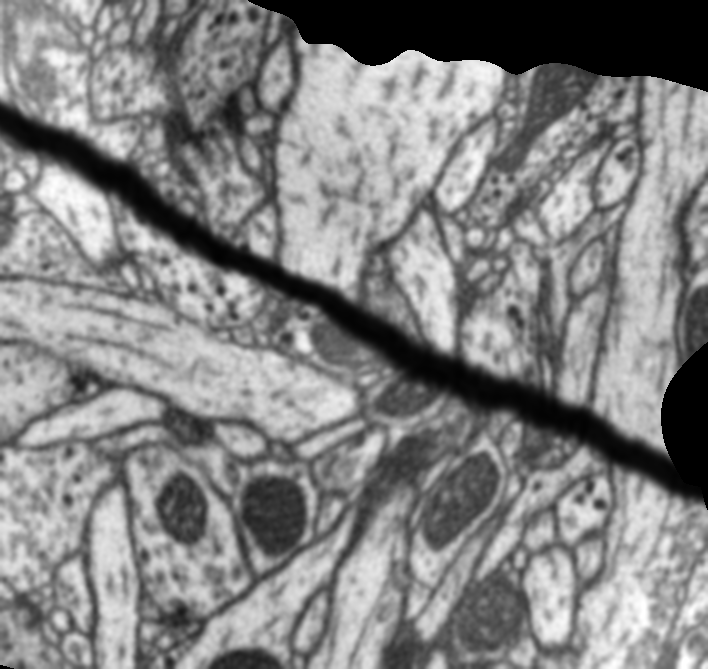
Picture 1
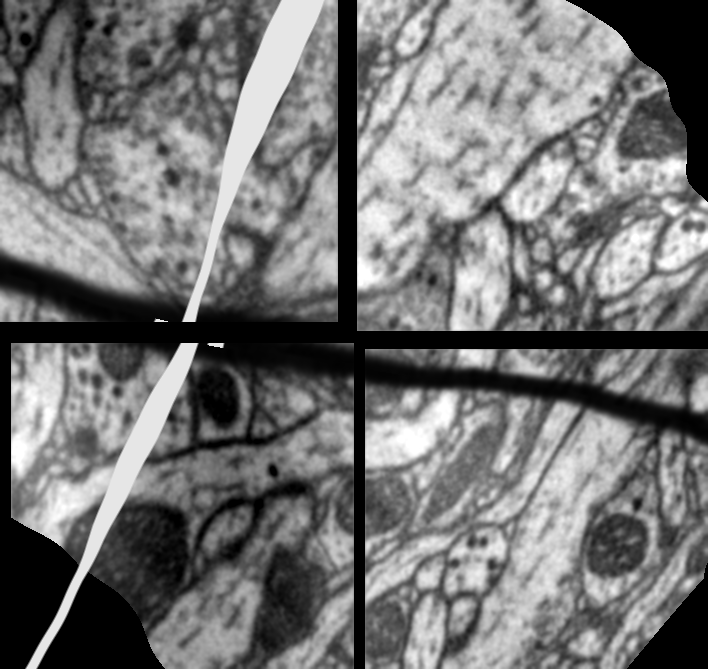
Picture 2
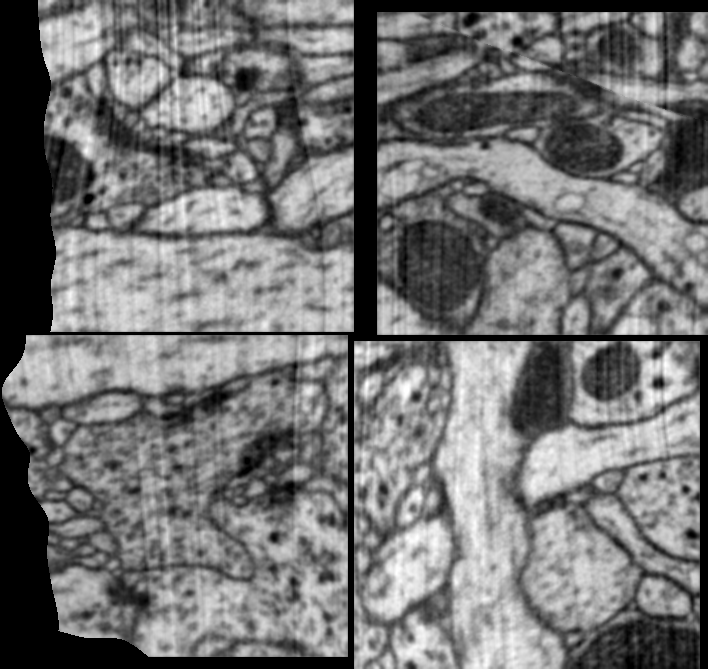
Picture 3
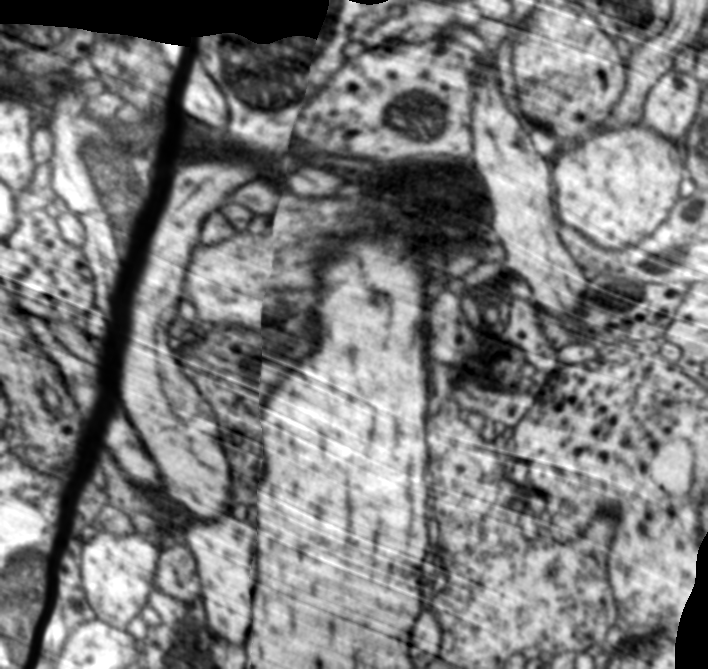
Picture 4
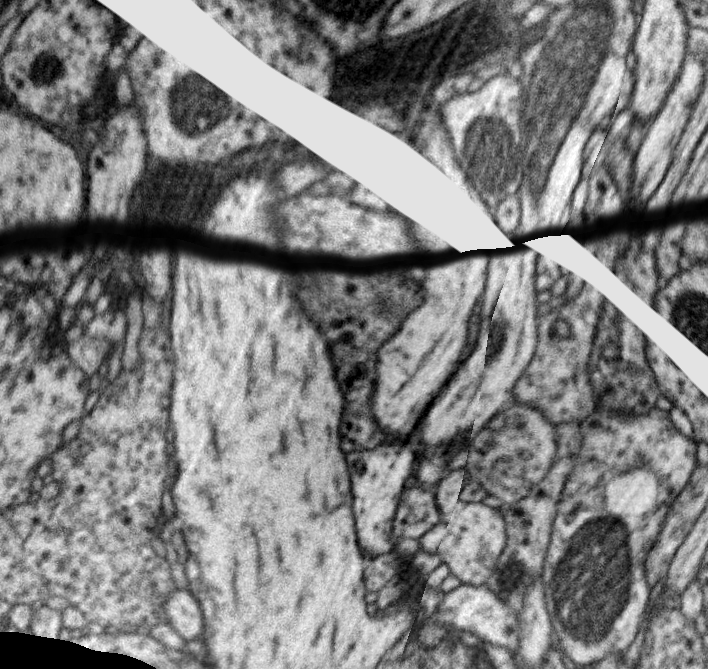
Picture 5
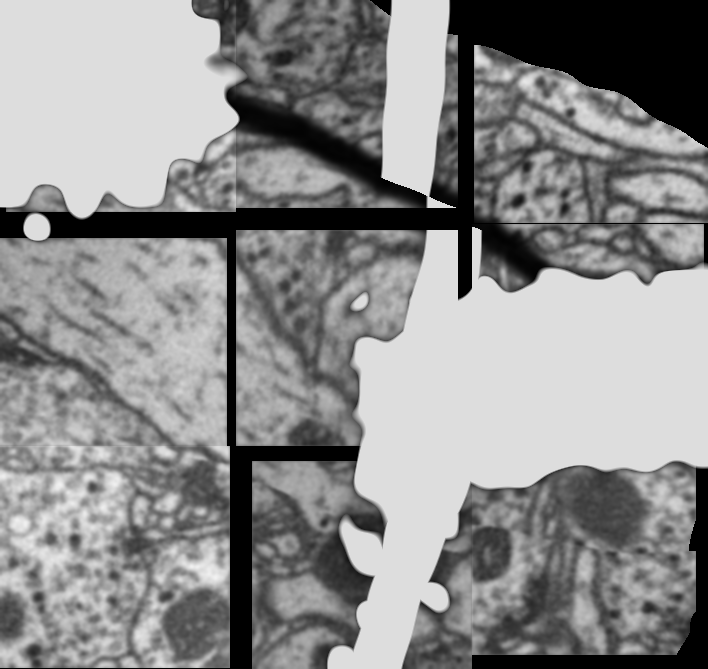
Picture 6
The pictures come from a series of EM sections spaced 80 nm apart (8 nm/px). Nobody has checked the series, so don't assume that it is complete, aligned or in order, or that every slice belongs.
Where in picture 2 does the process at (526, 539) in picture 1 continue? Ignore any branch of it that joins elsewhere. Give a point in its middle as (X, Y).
(430, 573)

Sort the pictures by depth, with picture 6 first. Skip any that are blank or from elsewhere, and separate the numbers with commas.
6, 5, 4, 3, 2, 1

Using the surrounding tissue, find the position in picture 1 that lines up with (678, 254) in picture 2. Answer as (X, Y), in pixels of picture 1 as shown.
(618, 183)

